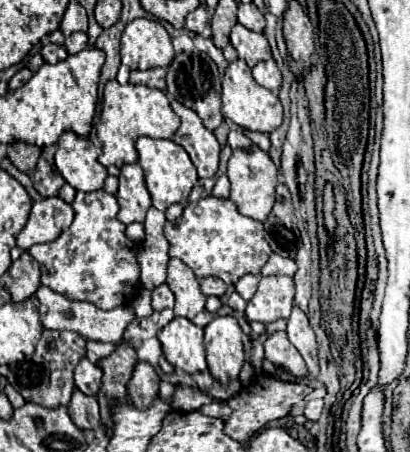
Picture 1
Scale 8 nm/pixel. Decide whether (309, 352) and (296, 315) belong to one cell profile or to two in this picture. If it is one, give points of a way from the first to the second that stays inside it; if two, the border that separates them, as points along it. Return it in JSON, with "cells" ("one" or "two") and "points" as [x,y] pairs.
{"cells":"one","points":[[301,334]]}

